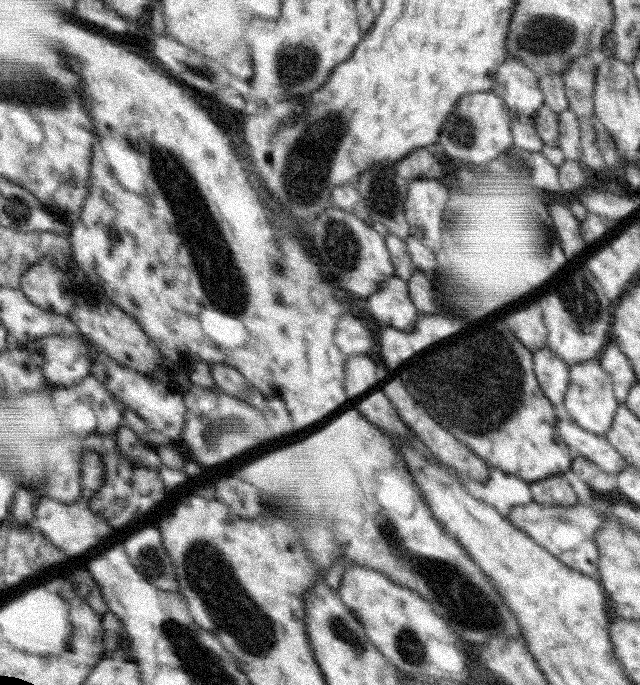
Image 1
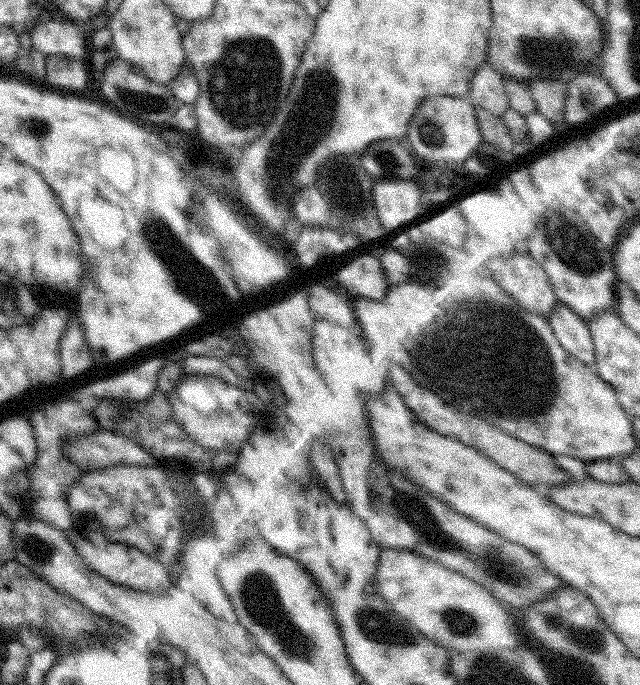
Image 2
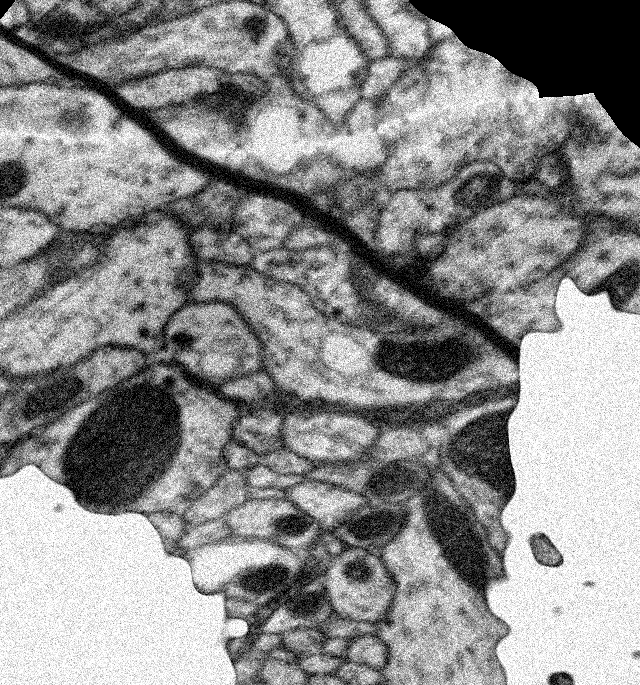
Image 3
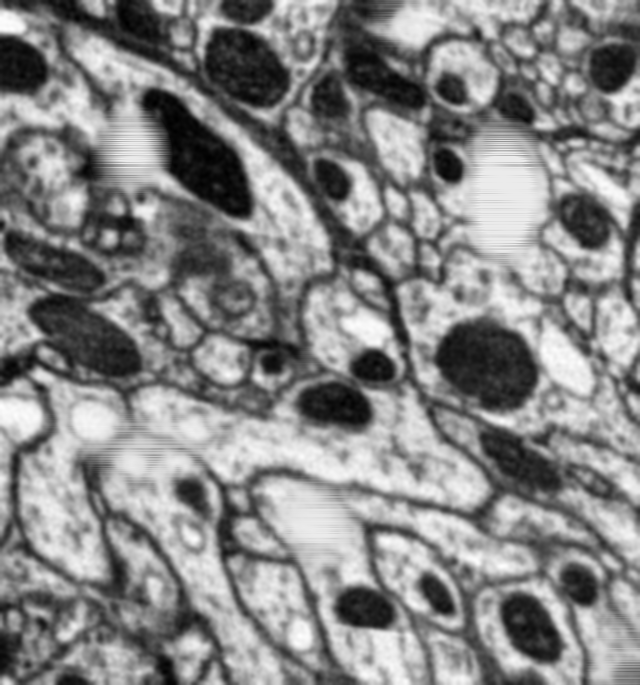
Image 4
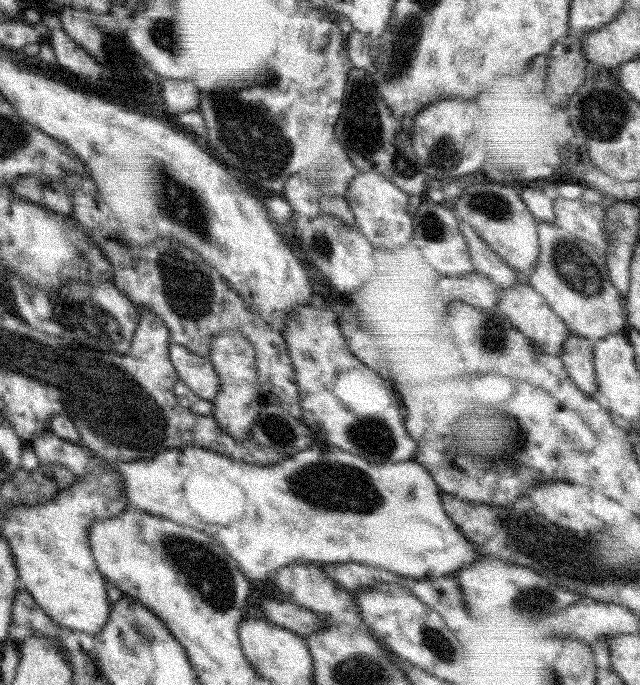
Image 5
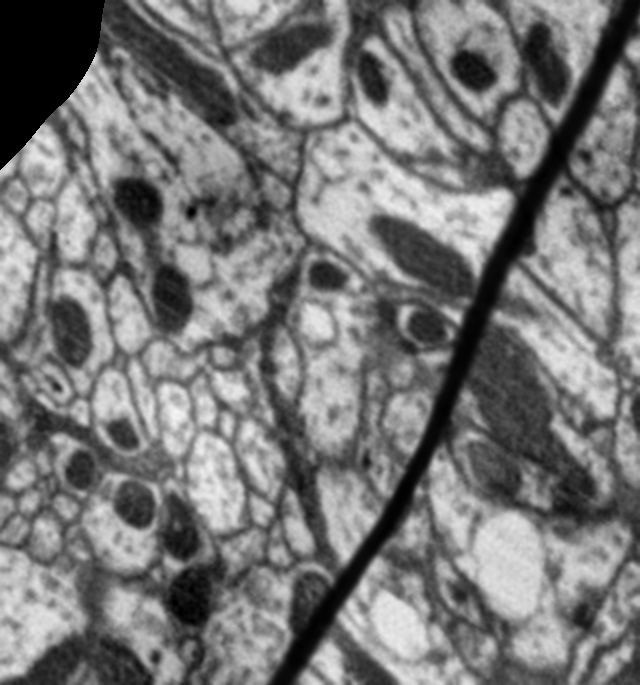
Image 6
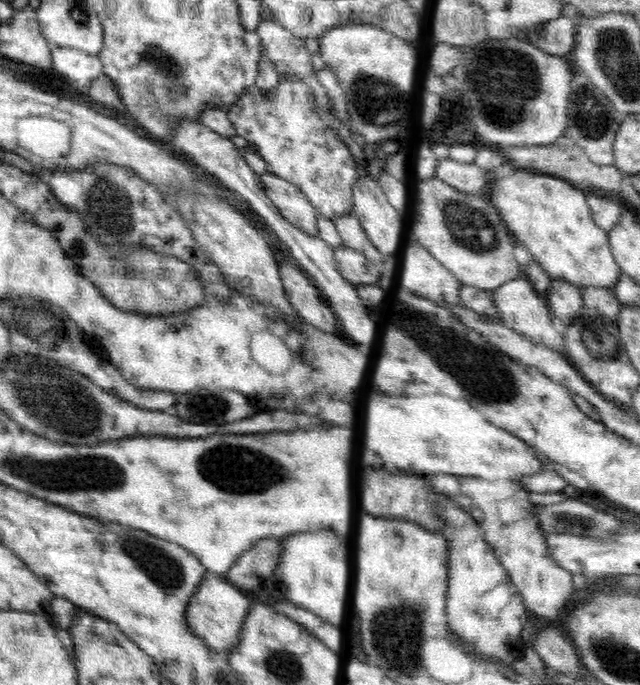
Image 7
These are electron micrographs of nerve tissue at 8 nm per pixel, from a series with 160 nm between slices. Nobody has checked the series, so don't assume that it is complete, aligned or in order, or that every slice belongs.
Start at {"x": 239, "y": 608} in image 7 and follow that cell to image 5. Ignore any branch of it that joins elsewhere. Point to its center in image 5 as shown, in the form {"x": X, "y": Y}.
{"x": 280, "y": 656}

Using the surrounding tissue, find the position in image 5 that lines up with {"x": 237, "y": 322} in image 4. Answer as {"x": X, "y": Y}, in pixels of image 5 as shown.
{"x": 246, "y": 389}

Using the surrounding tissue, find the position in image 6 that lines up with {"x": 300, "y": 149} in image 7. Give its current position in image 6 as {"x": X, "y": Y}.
{"x": 222, "y": 512}

